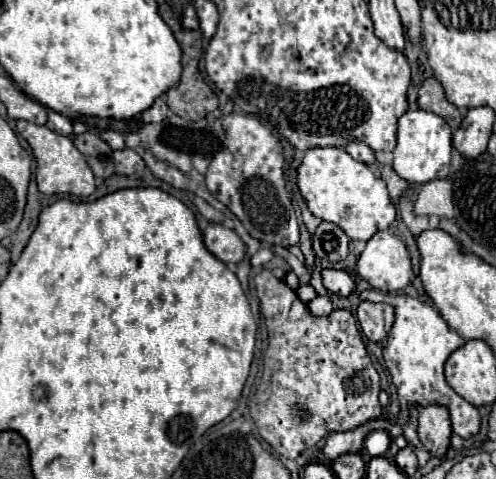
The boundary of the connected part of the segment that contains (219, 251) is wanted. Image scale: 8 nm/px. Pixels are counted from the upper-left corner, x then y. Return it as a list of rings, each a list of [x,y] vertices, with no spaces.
[[[208,224],[208,228],[202,232],[202,236],[204,236],[206,248],[222,262],[238,264],[244,258],[246,246],[234,230],[224,228],[222,224]]]

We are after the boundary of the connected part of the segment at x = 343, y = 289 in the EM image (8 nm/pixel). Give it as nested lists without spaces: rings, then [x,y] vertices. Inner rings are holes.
[[[322,270],[322,280],[324,280],[326,288],[330,290],[330,294],[338,294],[342,298],[356,294],[354,280],[342,270]]]

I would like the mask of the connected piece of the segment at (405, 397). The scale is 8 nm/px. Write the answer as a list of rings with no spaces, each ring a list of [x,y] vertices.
[[[364,290],[360,292],[361,301],[386,302],[394,306],[396,310],[396,322],[388,334],[388,340],[384,342],[384,366],[390,370],[392,382],[398,392],[398,402],[400,402],[400,412],[396,418],[390,418],[392,424],[406,423],[410,418],[410,408],[412,406],[442,406],[448,408],[450,422],[452,422],[452,432],[456,432],[462,438],[472,438],[480,432],[480,412],[466,400],[462,400],[444,380],[444,362],[448,356],[458,350],[466,340],[452,332],[440,312],[430,306],[420,302],[414,296],[406,294],[384,294],[380,290]]]

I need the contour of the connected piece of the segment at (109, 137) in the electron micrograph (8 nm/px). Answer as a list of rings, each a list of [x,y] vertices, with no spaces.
[[[106,130],[100,134],[100,138],[112,148],[112,150],[120,150],[124,148],[124,134],[116,132],[116,130]]]

